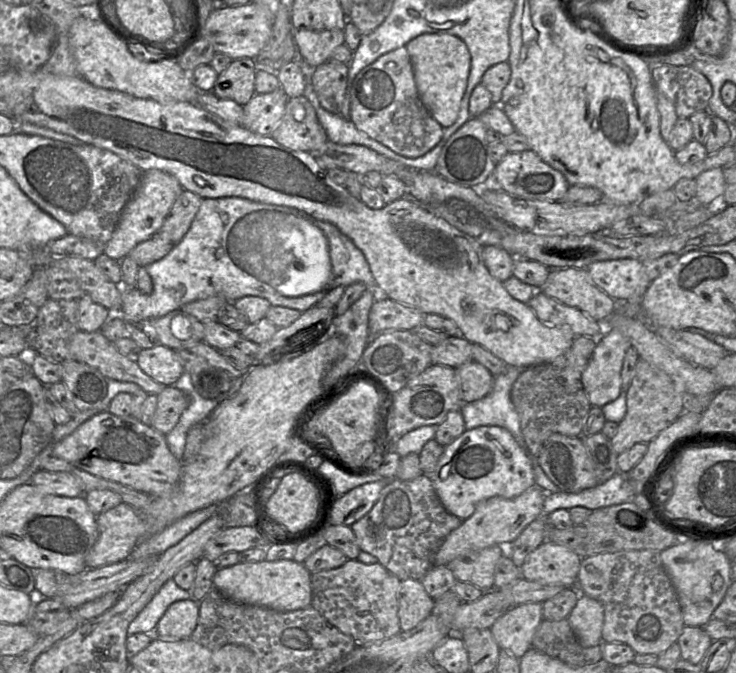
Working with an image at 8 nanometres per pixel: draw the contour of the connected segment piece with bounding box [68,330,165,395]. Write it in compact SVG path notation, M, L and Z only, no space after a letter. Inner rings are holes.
M79 330L69 338L68 349L75 360L96 368L106 379L134 382L155 395L165 387L147 376L133 356L121 354L100 330Z

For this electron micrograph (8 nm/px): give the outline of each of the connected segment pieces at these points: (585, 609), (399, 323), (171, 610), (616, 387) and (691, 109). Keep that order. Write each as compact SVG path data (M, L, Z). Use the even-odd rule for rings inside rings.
M580 594L567 619L583 647L604 643L602 642L604 607L601 602Z
M378 298L374 301L369 312L370 340L372 336L394 330L414 330L423 324L425 314L420 310L391 300L389 298Z
M185 599L173 602L159 620L153 635L166 640L190 638L197 625L199 602Z
M605 329L582 373L591 406L603 407L621 393L621 371L630 341L617 329Z
M662 65L651 70L657 93L662 93L674 105L678 118L689 118L696 112L708 109L712 85L704 74L691 65Z

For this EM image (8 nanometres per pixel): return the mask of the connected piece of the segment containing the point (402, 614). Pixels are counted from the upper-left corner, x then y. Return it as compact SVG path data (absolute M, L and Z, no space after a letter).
M407 579L401 581L398 608L400 629L409 631L415 628L431 613L434 601L420 580Z

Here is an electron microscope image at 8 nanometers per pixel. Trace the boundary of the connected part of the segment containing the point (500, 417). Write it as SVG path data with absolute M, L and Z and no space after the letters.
M508 366L504 373L495 376L492 391L487 396L480 400L463 404L461 413L463 415L466 430L480 426L499 426L507 429L516 441L527 450L524 436L521 431L520 418L511 401L513 384L524 369L525 368Z

